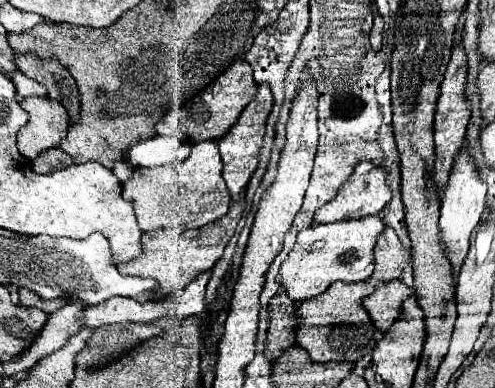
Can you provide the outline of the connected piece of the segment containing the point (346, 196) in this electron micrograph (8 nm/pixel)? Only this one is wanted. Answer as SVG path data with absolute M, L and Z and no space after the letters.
M362 162L360 166L356 166L352 178L348 180L348 186L344 186L344 190L340 190L340 194L332 202L328 202L316 210L314 220L318 224L328 224L328 222L364 218L368 214L378 214L392 198L392 188L388 186L386 176L388 176L388 170L384 170L382 166L376 166L372 162Z

